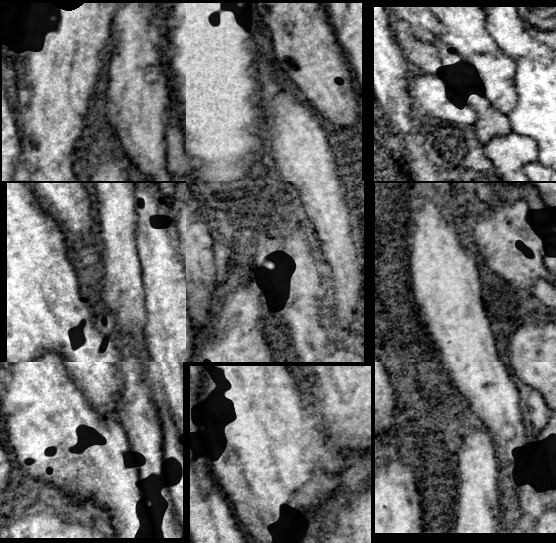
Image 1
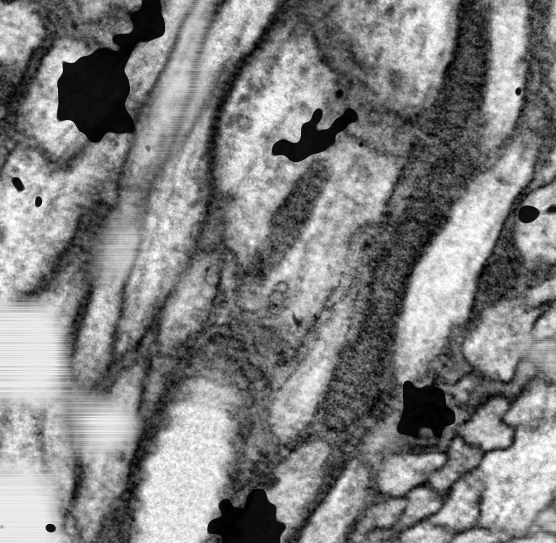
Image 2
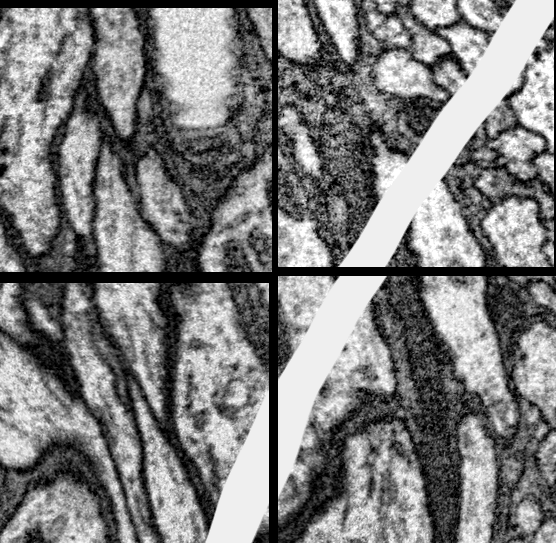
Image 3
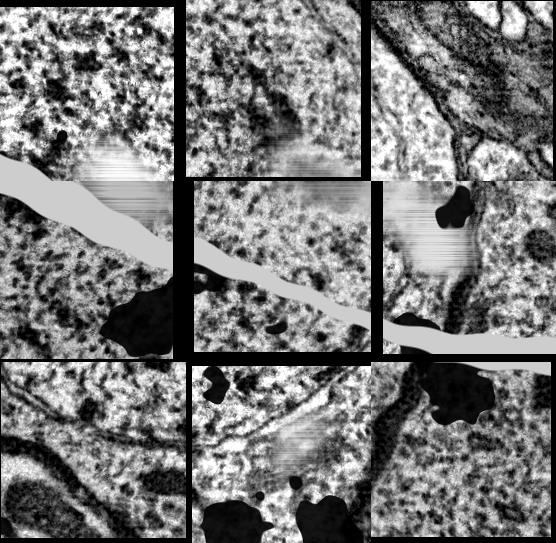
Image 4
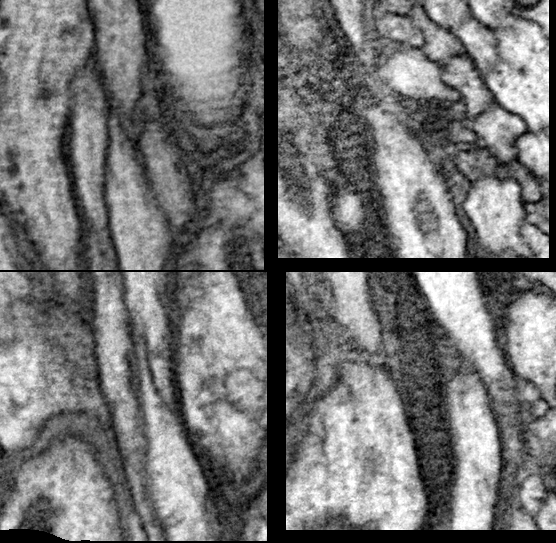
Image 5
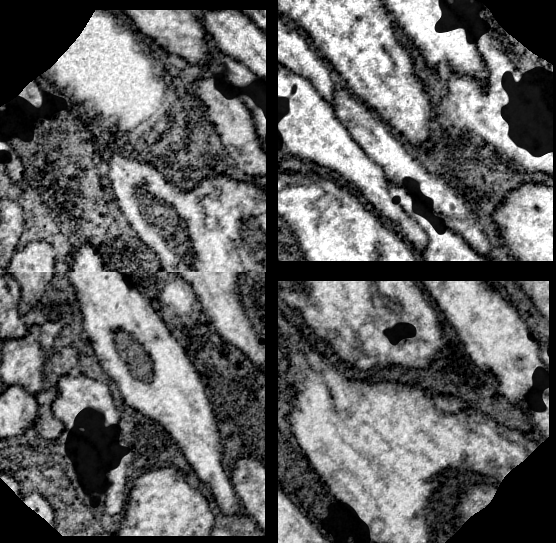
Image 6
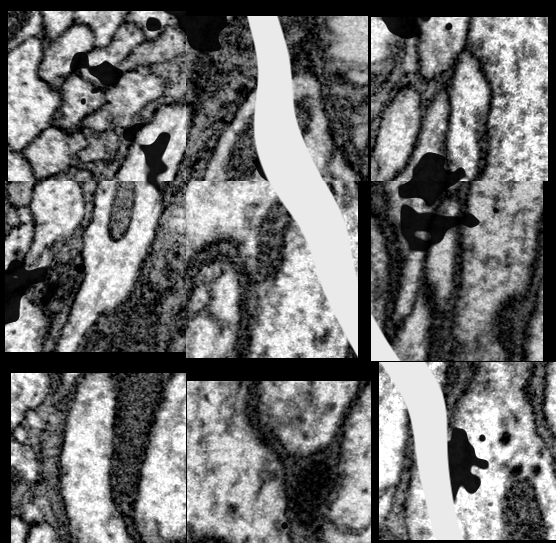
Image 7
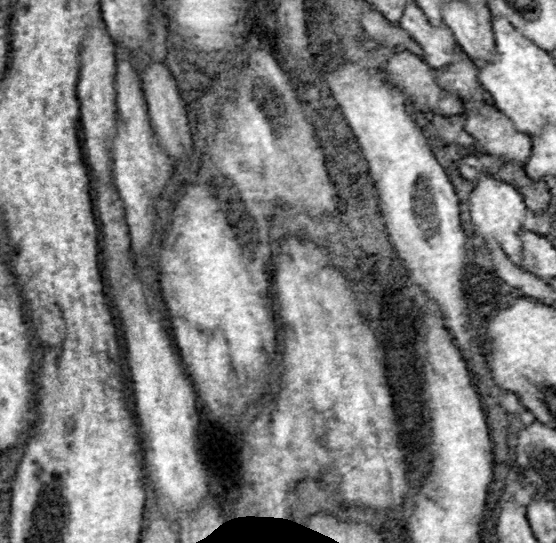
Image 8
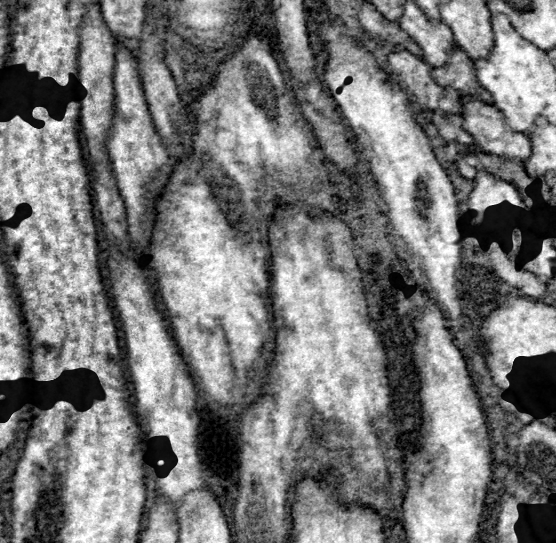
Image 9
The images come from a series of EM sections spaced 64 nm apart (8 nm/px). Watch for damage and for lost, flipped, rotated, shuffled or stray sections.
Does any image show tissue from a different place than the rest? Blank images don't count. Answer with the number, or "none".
4

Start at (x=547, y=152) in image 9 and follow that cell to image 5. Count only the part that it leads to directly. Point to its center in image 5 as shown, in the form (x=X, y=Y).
(x=540, y=153)

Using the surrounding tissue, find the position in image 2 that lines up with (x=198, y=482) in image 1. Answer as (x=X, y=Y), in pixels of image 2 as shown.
(x=226, y=55)

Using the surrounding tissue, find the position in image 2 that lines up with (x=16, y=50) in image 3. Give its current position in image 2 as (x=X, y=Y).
(x=1, y=457)

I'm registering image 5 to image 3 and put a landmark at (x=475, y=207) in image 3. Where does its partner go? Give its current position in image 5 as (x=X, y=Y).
(x=457, y=191)

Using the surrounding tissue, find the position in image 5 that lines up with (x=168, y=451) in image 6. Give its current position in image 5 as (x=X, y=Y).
(x=491, y=297)

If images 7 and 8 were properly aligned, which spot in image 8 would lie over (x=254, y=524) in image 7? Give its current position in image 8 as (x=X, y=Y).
(x=279, y=499)

